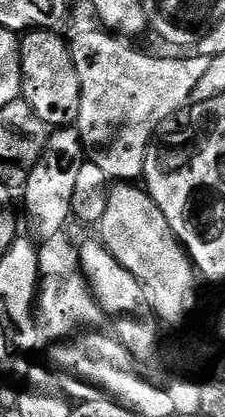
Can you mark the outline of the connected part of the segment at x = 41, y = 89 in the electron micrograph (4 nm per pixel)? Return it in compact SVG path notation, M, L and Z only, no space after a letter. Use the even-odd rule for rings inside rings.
M32 29L22 34L19 42L21 75L23 76L22 100L33 107L33 115L48 127L71 127L81 116L81 83L77 79L77 67L73 67L71 48L66 40L59 38L58 32L50 29Z

